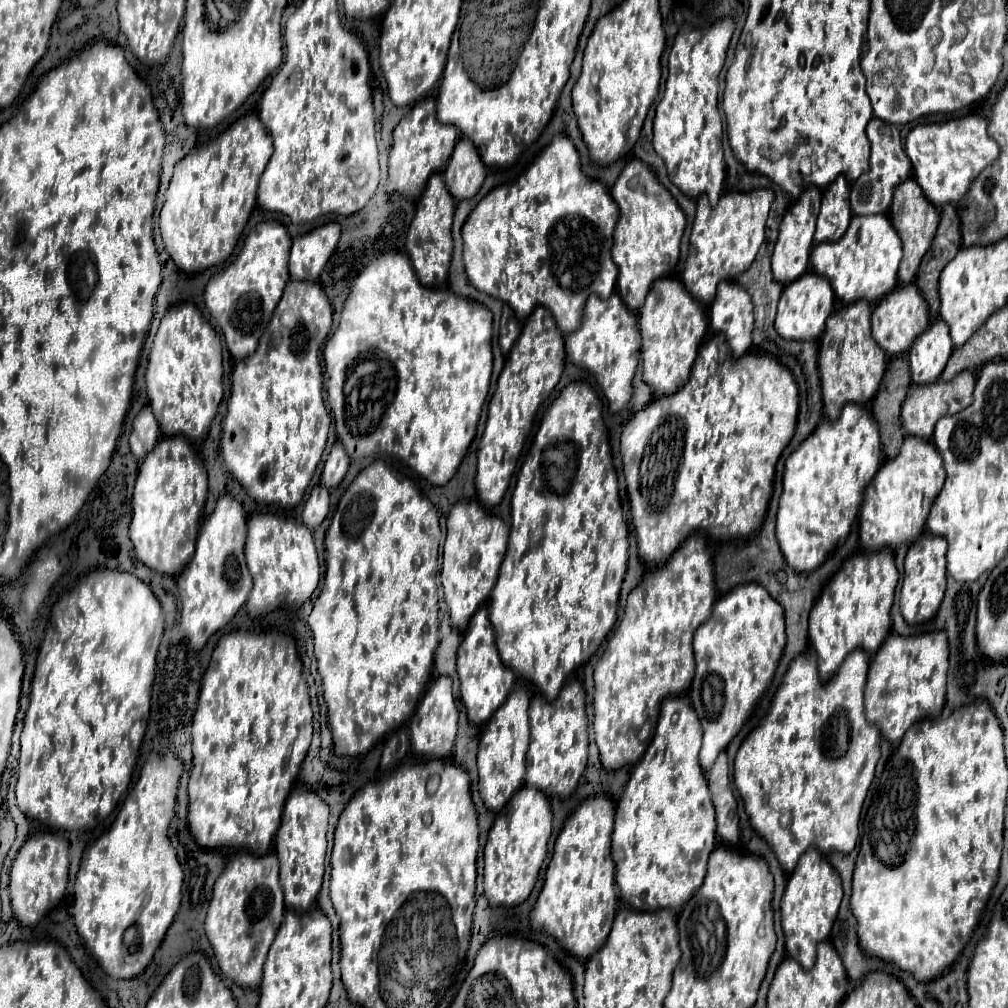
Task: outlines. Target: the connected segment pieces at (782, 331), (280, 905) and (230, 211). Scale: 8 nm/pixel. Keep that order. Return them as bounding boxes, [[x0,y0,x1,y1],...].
[[776,271,834,341],[204,853,284,989],[160,115,272,273]]

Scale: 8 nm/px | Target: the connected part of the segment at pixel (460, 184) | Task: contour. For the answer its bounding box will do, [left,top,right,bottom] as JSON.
[444,139,486,201]

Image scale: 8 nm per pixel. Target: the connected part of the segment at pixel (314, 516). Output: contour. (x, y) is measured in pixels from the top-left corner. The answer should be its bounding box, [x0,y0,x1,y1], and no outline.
[302,485,330,529]

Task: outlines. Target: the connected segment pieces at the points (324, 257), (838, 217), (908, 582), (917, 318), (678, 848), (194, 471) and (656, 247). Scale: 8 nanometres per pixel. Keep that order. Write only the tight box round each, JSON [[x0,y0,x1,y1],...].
[[290,223,340,281],[814,177,852,245],[900,533,946,625],[872,287,930,355],[612,697,716,911],[130,437,208,575],[610,159,686,311]]

